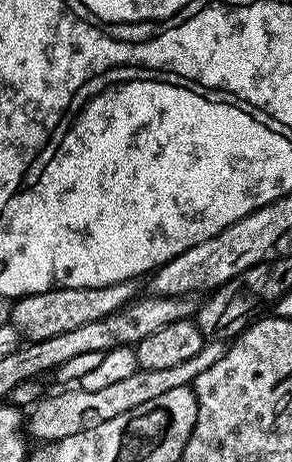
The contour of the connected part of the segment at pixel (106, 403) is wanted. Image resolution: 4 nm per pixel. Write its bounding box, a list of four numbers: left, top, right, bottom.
[25,341,224,441]

